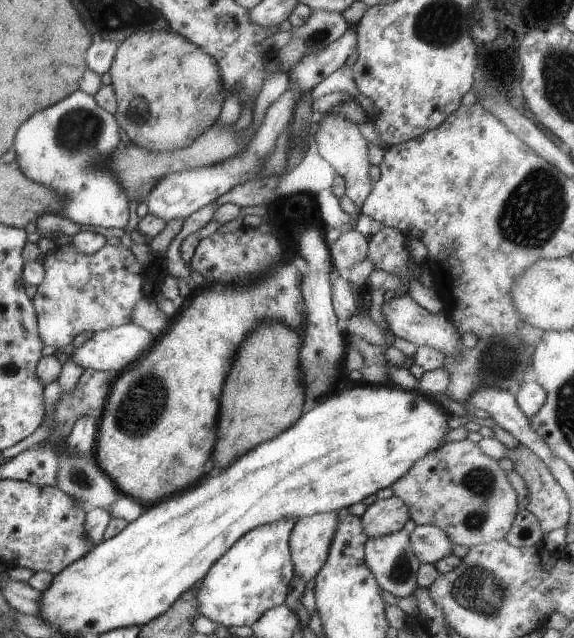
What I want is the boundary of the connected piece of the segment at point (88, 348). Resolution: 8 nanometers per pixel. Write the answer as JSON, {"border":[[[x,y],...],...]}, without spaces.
{"border":[[[126,323],[119,327],[107,328],[93,332],[92,336],[81,345],[74,347],[68,358],[77,364],[77,367],[93,371],[116,371],[118,374],[133,363],[151,344],[153,336],[143,328],[132,323]]]}

